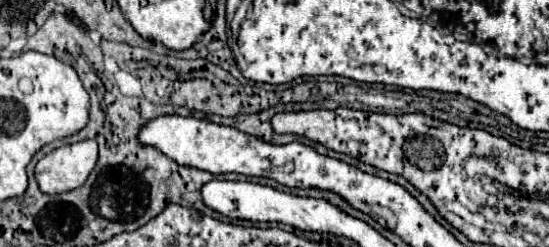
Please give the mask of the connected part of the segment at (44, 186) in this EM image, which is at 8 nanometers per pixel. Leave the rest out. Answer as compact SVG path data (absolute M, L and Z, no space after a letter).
M94 140L60 146L36 164L36 182L44 194L70 192L86 182L96 164L96 158L98 144Z

